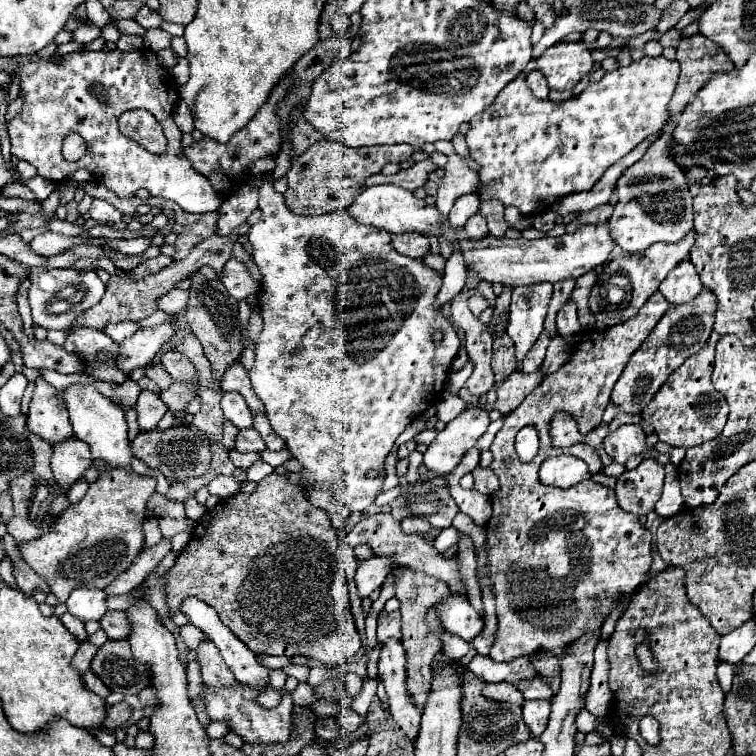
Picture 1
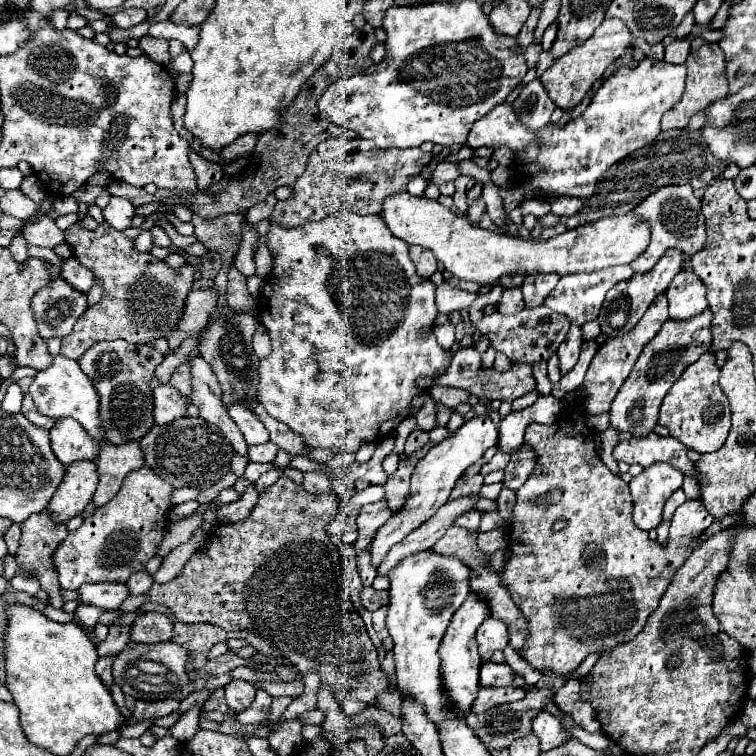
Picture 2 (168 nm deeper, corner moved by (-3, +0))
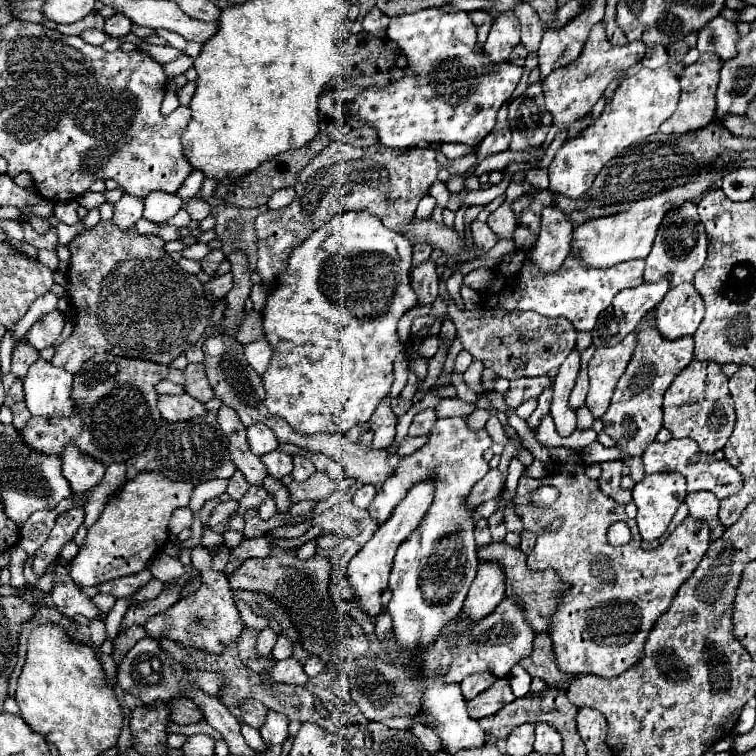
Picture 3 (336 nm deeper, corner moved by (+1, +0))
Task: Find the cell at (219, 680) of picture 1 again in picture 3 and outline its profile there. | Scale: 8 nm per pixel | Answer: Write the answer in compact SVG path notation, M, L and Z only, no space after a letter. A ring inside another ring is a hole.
M250 699L250 701L246 701L246 703L242 705L242 721L248 723L250 727L254 727L254 729L260 729L260 725L264 725L266 711L268 711L268 709L266 709L262 703Z

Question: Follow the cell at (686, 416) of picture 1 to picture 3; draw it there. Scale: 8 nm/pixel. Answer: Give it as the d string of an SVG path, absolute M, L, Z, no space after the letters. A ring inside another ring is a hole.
M694 359L686 369L682 369L668 387L662 409L663 426L672 433L672 437L690 437L706 453L720 451L736 425L736 411L732 405L732 395L728 391L728 377L722 367L712 361Z

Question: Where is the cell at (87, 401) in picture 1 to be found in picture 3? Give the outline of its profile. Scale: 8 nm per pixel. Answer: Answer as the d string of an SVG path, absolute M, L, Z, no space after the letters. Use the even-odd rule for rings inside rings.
M36 359L24 377L26 407L40 417L70 417L74 403L70 399L72 375L44 359Z

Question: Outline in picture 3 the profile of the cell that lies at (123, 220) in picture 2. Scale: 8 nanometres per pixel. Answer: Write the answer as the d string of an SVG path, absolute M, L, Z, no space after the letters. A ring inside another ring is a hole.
M126 193L118 203L114 203L114 219L112 221L120 229L128 229L142 217L142 211L144 211L144 199L132 197Z

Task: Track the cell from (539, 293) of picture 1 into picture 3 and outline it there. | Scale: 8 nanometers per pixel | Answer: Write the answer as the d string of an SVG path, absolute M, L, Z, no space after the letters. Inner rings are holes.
M546 207L542 211L542 231L540 231L534 261L544 273L558 271L570 253L574 225L558 207Z

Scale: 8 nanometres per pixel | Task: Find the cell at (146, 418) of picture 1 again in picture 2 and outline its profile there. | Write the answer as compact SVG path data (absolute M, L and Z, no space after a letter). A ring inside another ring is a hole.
M160 385L154 389L154 423L166 425L186 415L186 397L174 387Z

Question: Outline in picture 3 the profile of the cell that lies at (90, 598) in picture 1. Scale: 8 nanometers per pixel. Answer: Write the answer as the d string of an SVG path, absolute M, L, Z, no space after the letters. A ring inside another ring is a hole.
M144 569L144 571L140 571L140 573L120 577L120 579L116 579L116 581L102 583L102 585L98 585L98 591L100 591L100 593L112 593L114 597L128 597L128 595L132 595L134 591L138 591L140 587L144 587L150 579L152 579L152 573L150 573L148 569Z

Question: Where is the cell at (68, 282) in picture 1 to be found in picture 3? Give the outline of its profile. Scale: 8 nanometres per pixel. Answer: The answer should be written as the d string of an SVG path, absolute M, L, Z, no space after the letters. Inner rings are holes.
M52 311L48 315L44 315L40 321L36 321L32 325L32 329L26 333L26 341L34 347L34 349L44 349L48 345L54 345L54 341L58 339L58 335L62 333L66 325L66 319L60 311Z

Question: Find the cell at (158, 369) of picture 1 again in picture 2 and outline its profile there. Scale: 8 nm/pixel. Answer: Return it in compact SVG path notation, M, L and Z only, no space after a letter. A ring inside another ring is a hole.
M184 363L184 365L180 365L174 373L172 373L172 377L170 377L170 381L168 381L168 385L172 385L174 389L178 389L184 397L188 397L190 395L190 367Z

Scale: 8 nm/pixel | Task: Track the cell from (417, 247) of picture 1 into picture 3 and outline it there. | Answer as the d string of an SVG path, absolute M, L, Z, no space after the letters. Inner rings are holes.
M432 261L422 263L414 273L412 273L412 289L416 291L418 305L430 305L438 297L438 275L436 275L436 265Z

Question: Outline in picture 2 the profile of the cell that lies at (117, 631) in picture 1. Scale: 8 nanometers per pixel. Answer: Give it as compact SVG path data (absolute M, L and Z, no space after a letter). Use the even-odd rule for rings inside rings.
M142 613L130 625L132 641L136 643L160 643L172 639L170 619L162 613Z

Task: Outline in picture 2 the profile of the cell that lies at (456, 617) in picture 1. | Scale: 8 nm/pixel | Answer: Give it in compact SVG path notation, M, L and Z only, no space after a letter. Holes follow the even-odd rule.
M492 617L486 619L476 631L476 641L478 641L478 651L482 661L490 661L490 655L498 649L504 649L508 643L506 623Z

